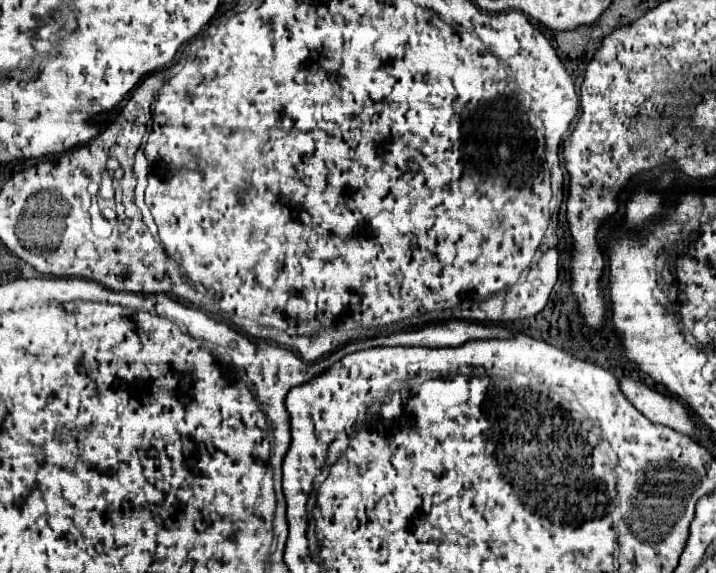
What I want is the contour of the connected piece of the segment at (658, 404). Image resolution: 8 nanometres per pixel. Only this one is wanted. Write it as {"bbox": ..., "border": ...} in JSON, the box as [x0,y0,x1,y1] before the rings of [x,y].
{"bbox":[620,379,698,437],"border":[[[620,379],[620,387],[624,395],[634,403],[634,407],[652,423],[660,423],[694,437],[698,427],[696,419],[692,419],[676,399],[664,397],[662,393],[656,393],[632,379]]]}

